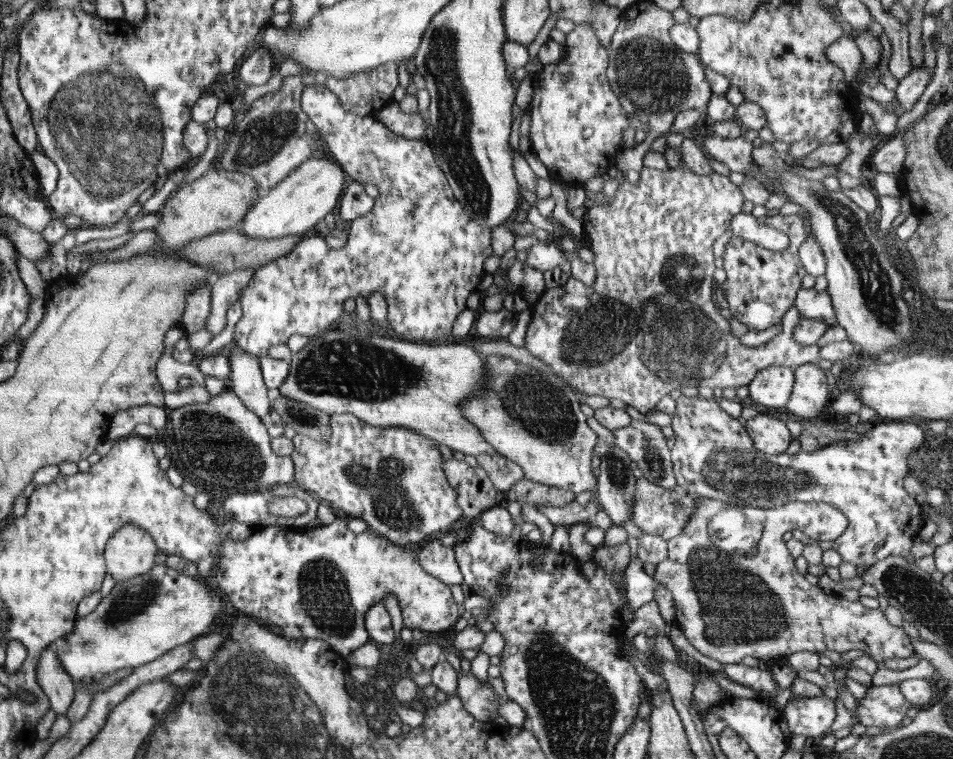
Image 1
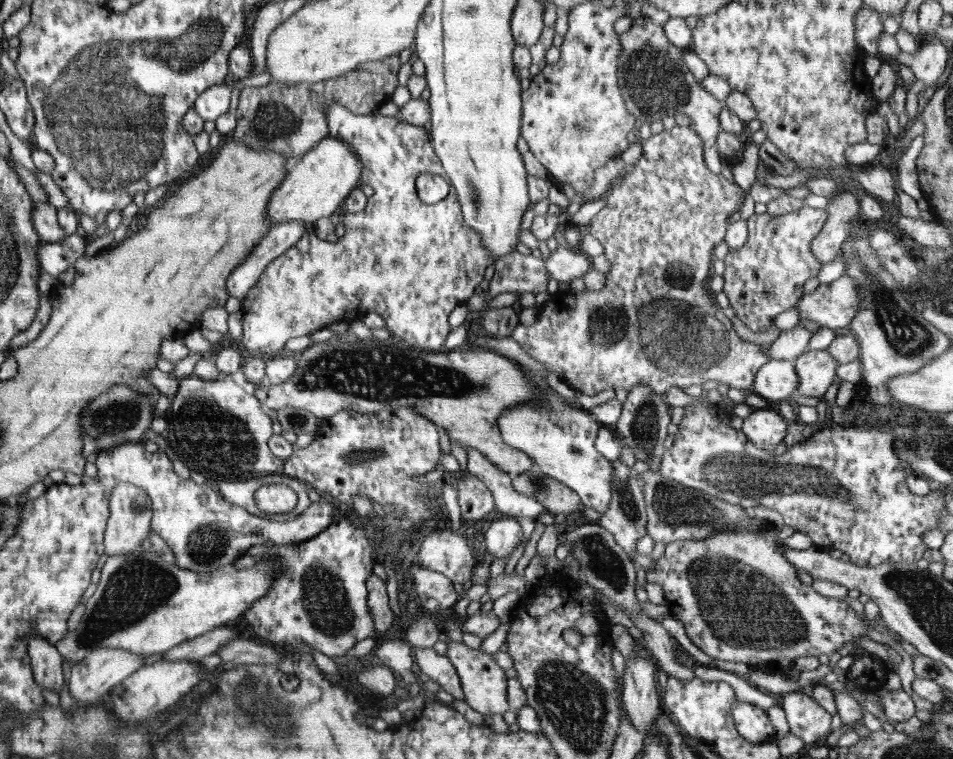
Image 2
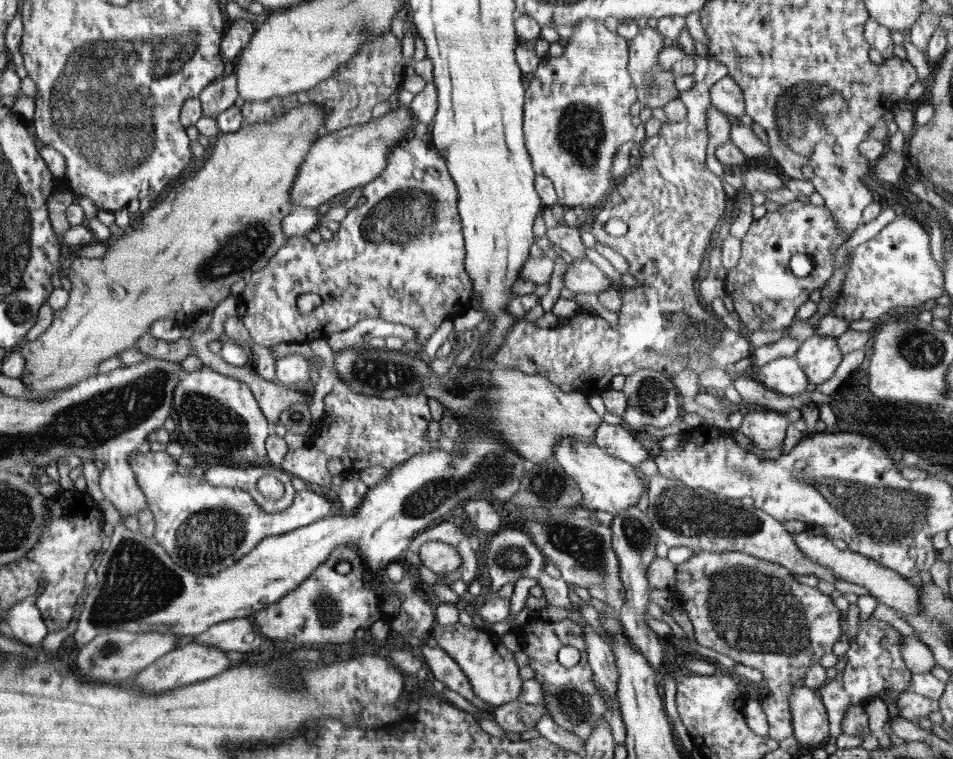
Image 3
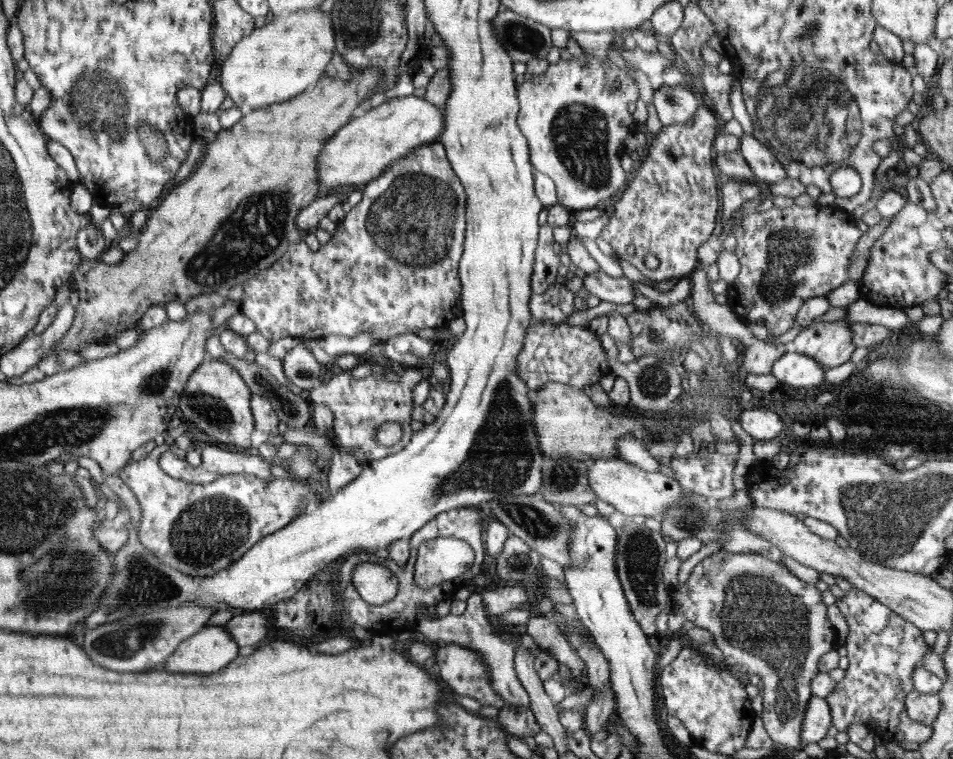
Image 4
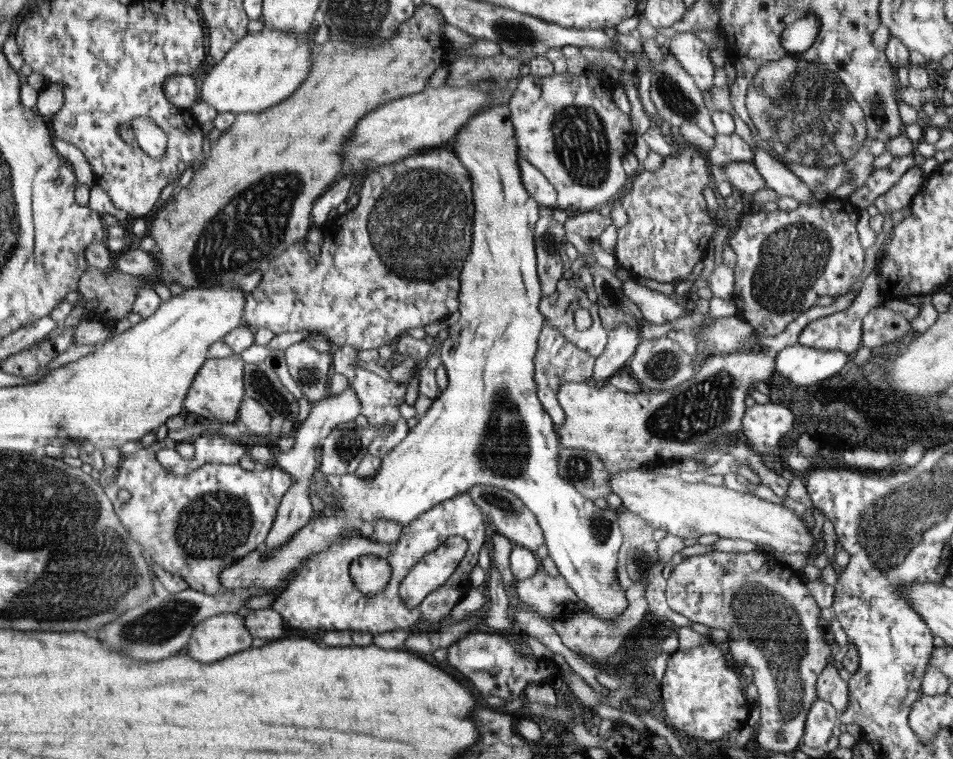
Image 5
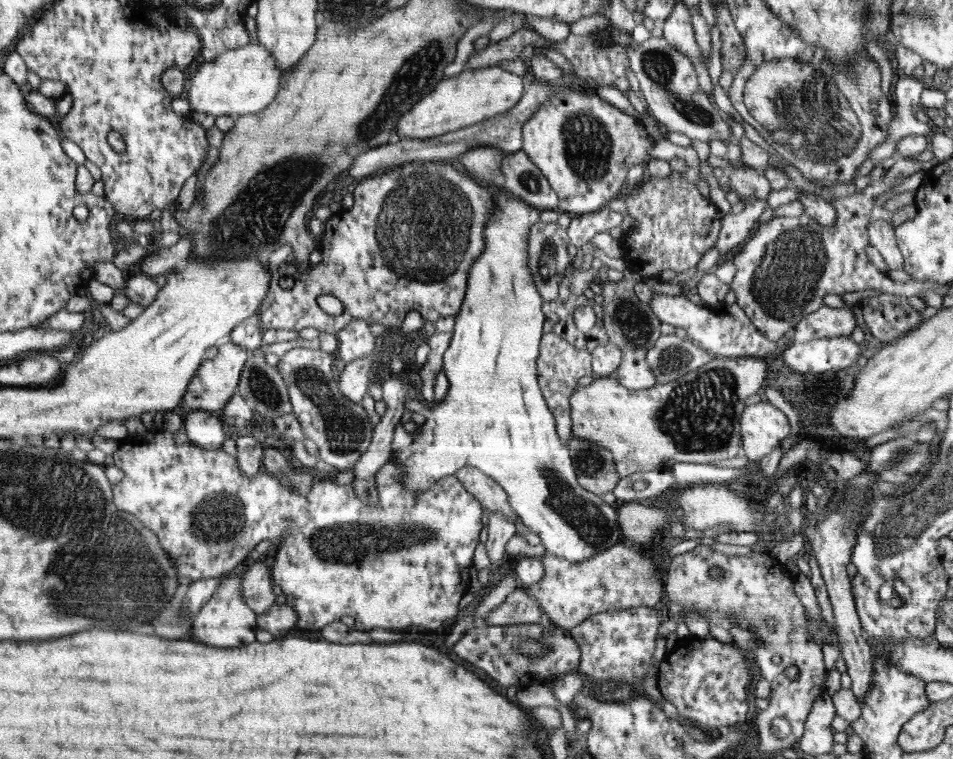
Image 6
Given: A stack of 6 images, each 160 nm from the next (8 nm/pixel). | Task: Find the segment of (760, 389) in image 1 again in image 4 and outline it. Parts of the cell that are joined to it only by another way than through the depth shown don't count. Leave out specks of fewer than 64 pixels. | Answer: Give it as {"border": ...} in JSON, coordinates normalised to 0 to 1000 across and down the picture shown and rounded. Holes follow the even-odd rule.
{"border":[[[829,460],[812,477],[809,493],[817,501],[818,506],[826,506],[833,511],[854,511],[859,507],[866,509],[866,489],[854,472]]]}

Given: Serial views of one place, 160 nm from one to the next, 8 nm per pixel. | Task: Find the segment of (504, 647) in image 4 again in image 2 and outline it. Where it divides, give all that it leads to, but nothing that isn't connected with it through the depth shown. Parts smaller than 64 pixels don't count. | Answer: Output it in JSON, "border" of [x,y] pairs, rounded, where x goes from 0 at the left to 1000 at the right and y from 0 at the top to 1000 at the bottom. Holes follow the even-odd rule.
{"border":[[[476,842],[468,843],[468,864],[473,870],[476,880],[480,883],[484,896],[484,906],[487,913],[487,924],[496,935],[507,943],[526,941],[529,942],[534,935],[531,917],[532,892],[516,860],[509,860],[504,852],[502,855],[492,854],[487,846],[481,846]]]}

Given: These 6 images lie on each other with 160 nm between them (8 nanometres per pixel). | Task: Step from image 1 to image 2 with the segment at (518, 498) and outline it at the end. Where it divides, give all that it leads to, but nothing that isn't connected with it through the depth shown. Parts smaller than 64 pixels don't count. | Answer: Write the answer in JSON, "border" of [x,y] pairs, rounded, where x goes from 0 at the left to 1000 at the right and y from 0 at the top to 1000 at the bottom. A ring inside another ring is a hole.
{"border":[[[560,610],[552,622],[536,632],[541,648],[560,656],[576,675],[584,680],[602,676],[610,668],[610,656],[598,642],[567,621]]]}

